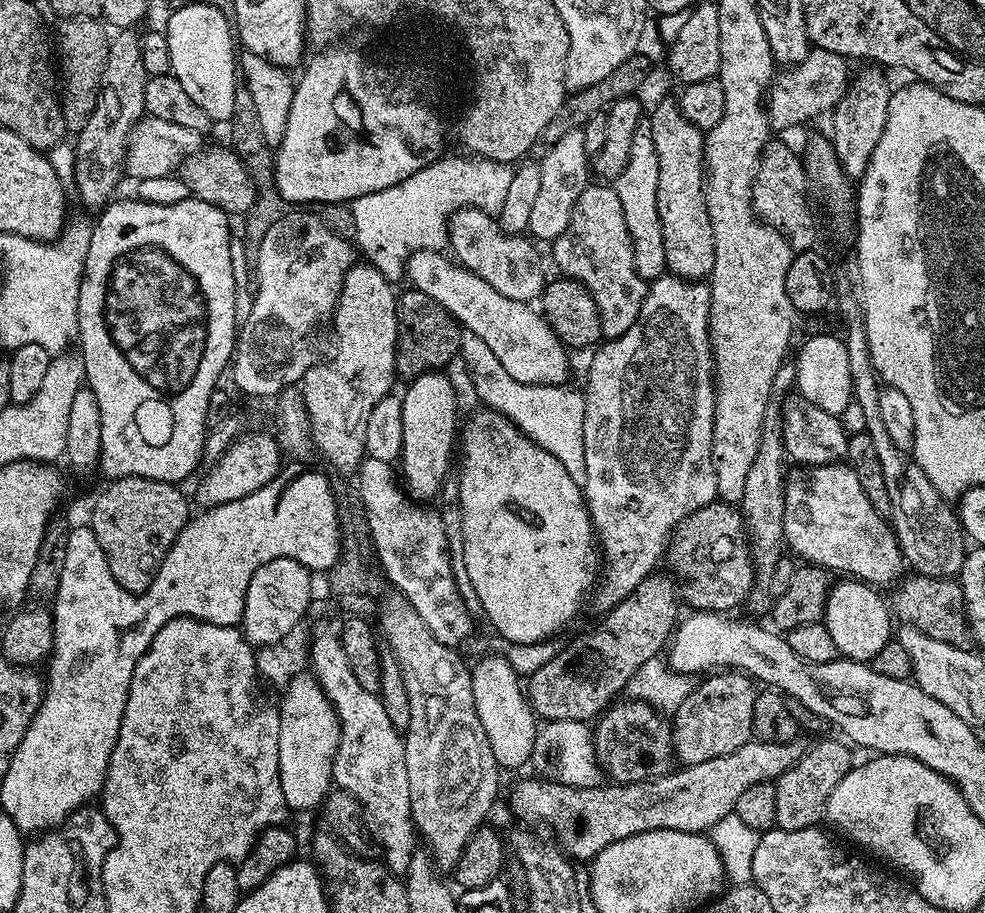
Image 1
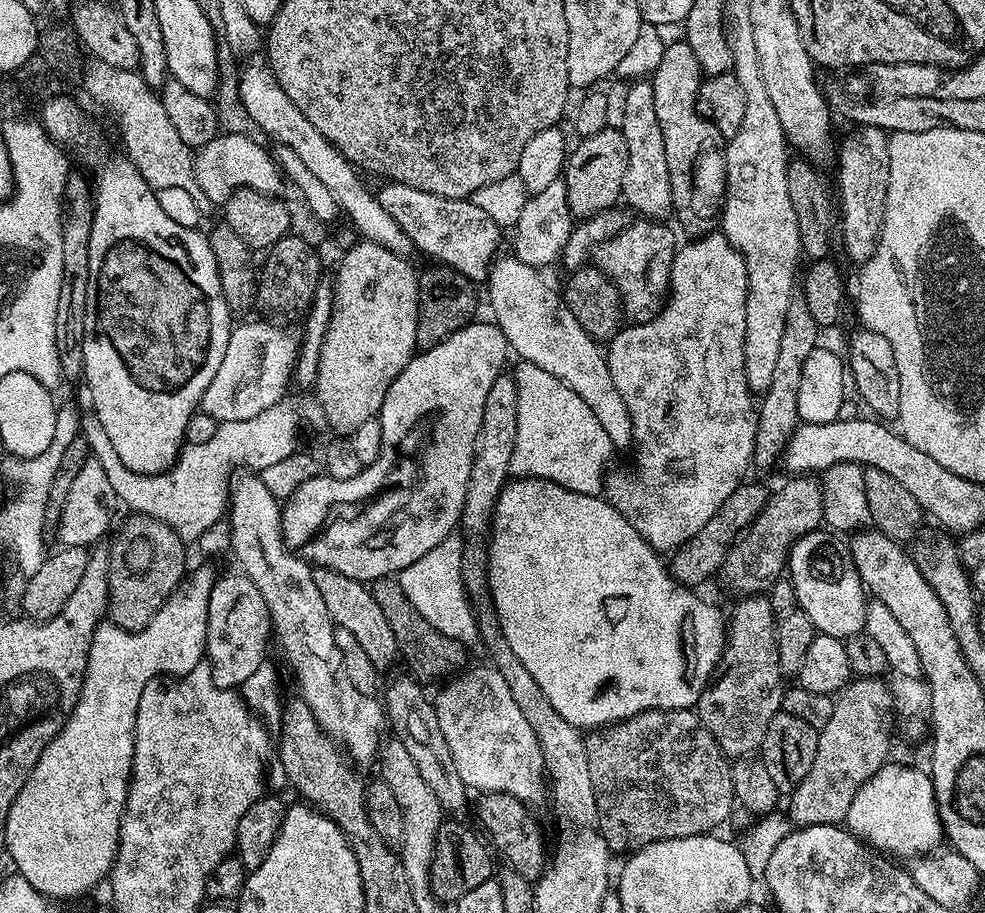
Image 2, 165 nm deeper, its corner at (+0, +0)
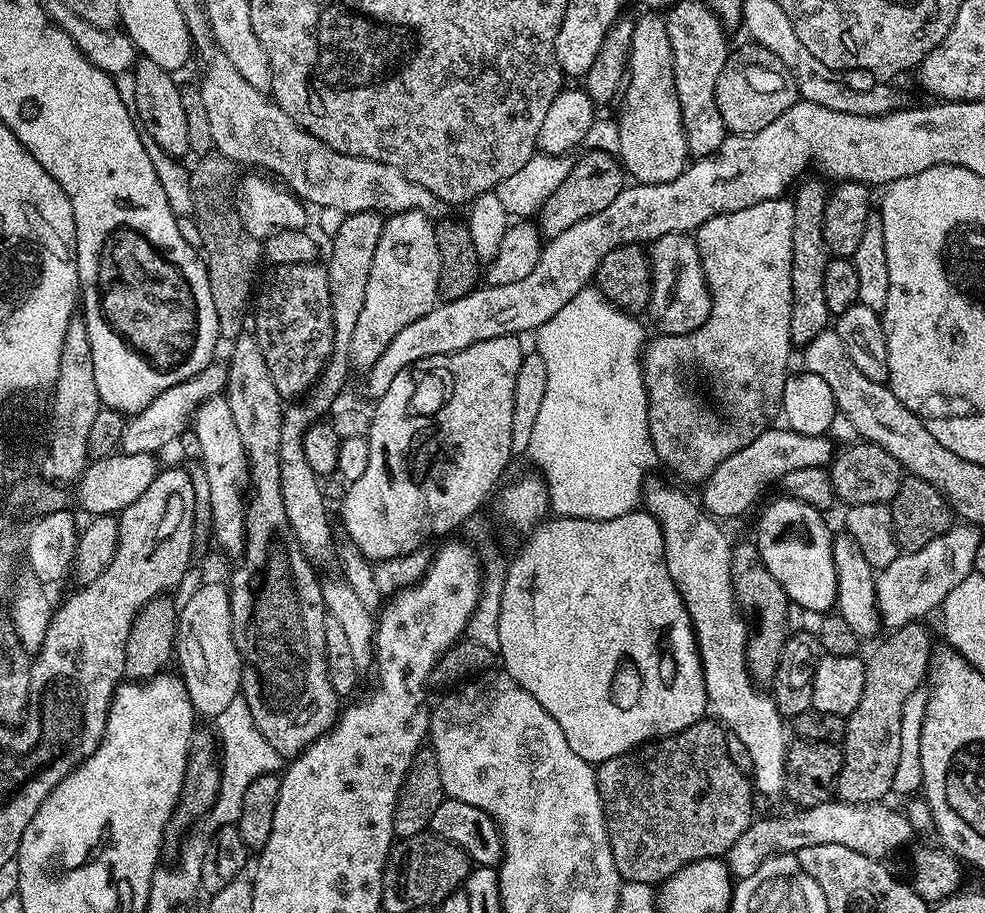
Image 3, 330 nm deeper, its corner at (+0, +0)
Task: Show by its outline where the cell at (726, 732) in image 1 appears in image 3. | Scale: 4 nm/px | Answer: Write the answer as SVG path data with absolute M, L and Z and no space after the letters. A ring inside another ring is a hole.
M737 543L732 550L730 558L730 578L732 589L736 591L736 606L740 609L740 615L750 631L746 642L746 658L748 659L748 673L753 681L777 679L781 671L780 659L784 656L784 645L789 643L788 631L788 596L782 590L782 586L766 570L766 566L760 560L760 555L755 543Z

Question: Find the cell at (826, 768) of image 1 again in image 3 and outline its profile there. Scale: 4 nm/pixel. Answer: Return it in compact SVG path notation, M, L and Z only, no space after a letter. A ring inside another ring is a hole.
M917 622L891 629L888 637L866 660L866 686L862 698L851 712L842 741L840 773L834 781L837 797L851 804L875 804L892 792L894 769L898 767L898 753L902 750L902 706L906 698L925 683L934 643L927 623Z

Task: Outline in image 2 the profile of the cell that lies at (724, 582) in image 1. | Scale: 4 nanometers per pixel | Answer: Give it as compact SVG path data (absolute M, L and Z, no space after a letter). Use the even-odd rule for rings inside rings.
M796 474L788 479L792 480L769 495L758 518L752 520L747 532L737 539L724 559L724 584L730 591L740 592L736 594L741 597L767 593L785 571L794 542L824 524L824 492L819 483L808 474Z

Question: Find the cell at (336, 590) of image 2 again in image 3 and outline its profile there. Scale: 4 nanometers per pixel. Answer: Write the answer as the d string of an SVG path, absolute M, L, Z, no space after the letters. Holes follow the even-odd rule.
M353 212L341 220L344 221L337 226L336 237L332 240L332 253L326 259L330 278L330 302L334 310L334 350L322 374L317 378L316 385L305 392L302 398L285 407L282 446L278 450L282 506L286 506L286 518L290 518L294 538L312 562L316 562L319 556L333 555L334 539L332 540L332 522L328 518L329 503L324 495L321 477L316 475L310 462L306 462L304 435L311 424L317 423L333 411L332 403L339 398L340 391L348 380L354 330L358 327L358 314L362 314L362 302L366 302L366 282L370 282L370 266L374 263L374 250L378 250L378 238L382 238L385 217L379 212Z

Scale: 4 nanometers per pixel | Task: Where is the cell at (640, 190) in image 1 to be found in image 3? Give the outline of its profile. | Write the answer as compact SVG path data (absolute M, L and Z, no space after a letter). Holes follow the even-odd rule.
M648 10L645 16L635 17L632 53L628 59L628 79L619 105L622 126L618 130L618 159L627 175L638 184L665 184L674 182L690 163L686 134L682 126L682 110L678 106L678 90L674 86L674 62L670 50L670 38L666 34L664 16Z

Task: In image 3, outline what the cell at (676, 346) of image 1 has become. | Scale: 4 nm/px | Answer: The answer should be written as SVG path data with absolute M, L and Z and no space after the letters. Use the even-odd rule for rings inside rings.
M781 198L778 200L767 200L758 202L754 206L746 206L746 210L734 210L730 214L722 214L710 218L701 228L696 229L694 239L698 246L698 254L702 262L702 270L706 274L706 282L710 290L712 305L710 306L710 318L698 326L689 336L666 336L657 335L657 340L649 339L642 353L642 367L644 370L644 385L648 391L648 425L650 426L650 438L652 445L656 448L656 455L661 461L672 464L672 468L684 480L697 480L703 482L714 474L714 470L726 458L730 458L739 448L745 448L758 434L762 434L768 428L773 427L775 418L781 411L780 403L784 393L784 383L788 380L790 369L788 369L788 355L794 351L794 345L790 338L790 306L792 305L792 283L790 282L790 270L792 269L792 247L794 246L794 206L792 200ZM683 368L697 368L700 372L708 375L712 388L716 391L718 399L724 403L724 416L728 420L715 420L707 416L702 409L696 405L694 397L688 393L688 388L683 384L684 376L680 371Z

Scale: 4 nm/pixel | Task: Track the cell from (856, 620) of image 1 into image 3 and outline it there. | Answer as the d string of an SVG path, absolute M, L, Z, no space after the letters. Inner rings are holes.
M777 495L777 500L772 500L760 512L760 521L756 524L756 537L754 543L760 560L774 574L774 578L782 586L782 590L788 596L791 603L802 606L811 612L828 614L836 608L836 571L834 570L834 554L832 553L832 542L834 532L828 529L824 521L825 513L819 508L810 506L801 500L795 500L793 496Z

